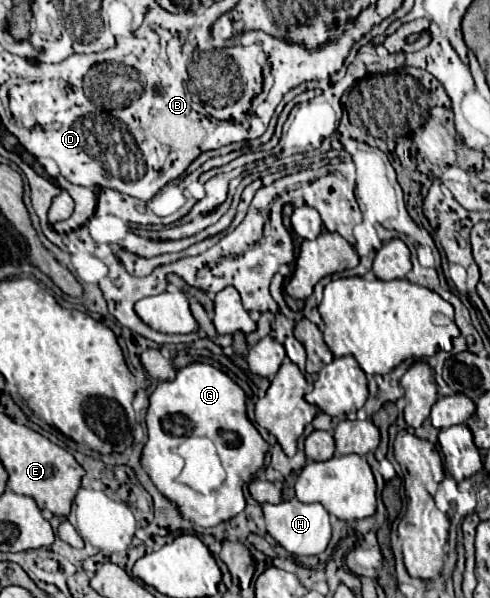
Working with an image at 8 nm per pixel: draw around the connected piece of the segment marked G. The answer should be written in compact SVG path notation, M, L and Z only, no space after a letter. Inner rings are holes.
M193 362L177 370L175 380L163 380L153 390L145 420L147 420L149 440L143 448L141 466L149 474L153 484L169 500L177 502L183 518L203 528L211 528L217 526L219 522L237 516L245 508L243 484L263 466L263 458L269 446L247 418L245 392L225 372L203 362ZM177 414L187 416L187 420L191 420L193 426L191 436L207 436L217 446L219 458L223 460L223 484L213 492L197 492L187 484L181 484L175 476L175 468L167 468L167 452L171 452L171 448L175 448L175 444L183 440L185 432L183 428L179 428L181 430L179 434L173 424L173 416Z

